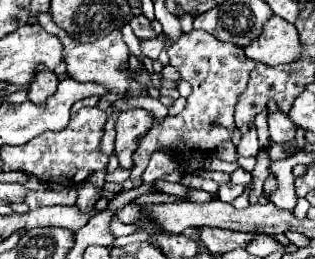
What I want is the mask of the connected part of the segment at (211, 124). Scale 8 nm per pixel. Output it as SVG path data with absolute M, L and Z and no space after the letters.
M192 31L180 37L168 50L170 64L178 69L184 81L192 85L192 93L186 99L186 107L178 115L166 115L164 119L156 119L152 127L138 139L138 149L134 151L134 169L130 179L134 185L142 185L142 173L152 157L152 153L162 151L180 161L204 161L210 153L216 151L220 143L232 139L236 131L234 125L234 107L238 103L240 93L246 89L250 73L256 69L252 59L242 55L242 49L222 43L208 35L206 31Z

